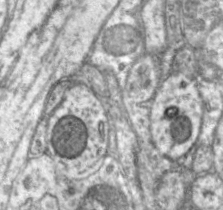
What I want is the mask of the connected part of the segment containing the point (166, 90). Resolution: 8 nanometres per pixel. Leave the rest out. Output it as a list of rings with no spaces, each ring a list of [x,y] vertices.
[[[173,71],[159,85],[149,104],[151,141],[157,150],[173,161],[179,161],[196,142],[202,123],[203,102],[197,77]]]

